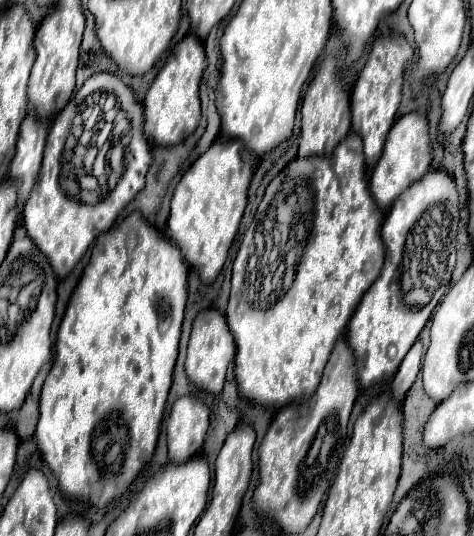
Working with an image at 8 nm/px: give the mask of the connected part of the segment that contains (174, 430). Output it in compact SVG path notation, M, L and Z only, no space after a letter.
M192 395L176 399L168 417L168 457L180 465L202 451L204 437L210 425L208 407Z

